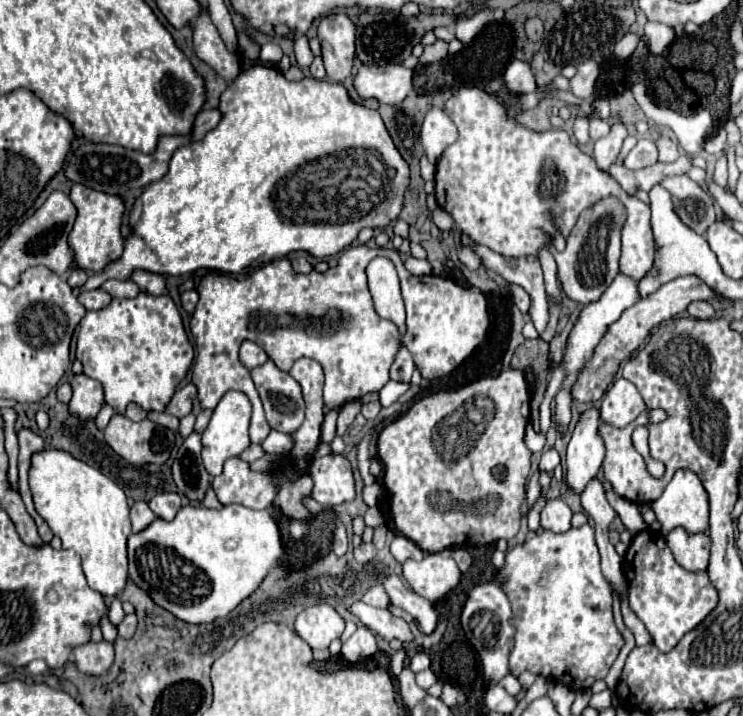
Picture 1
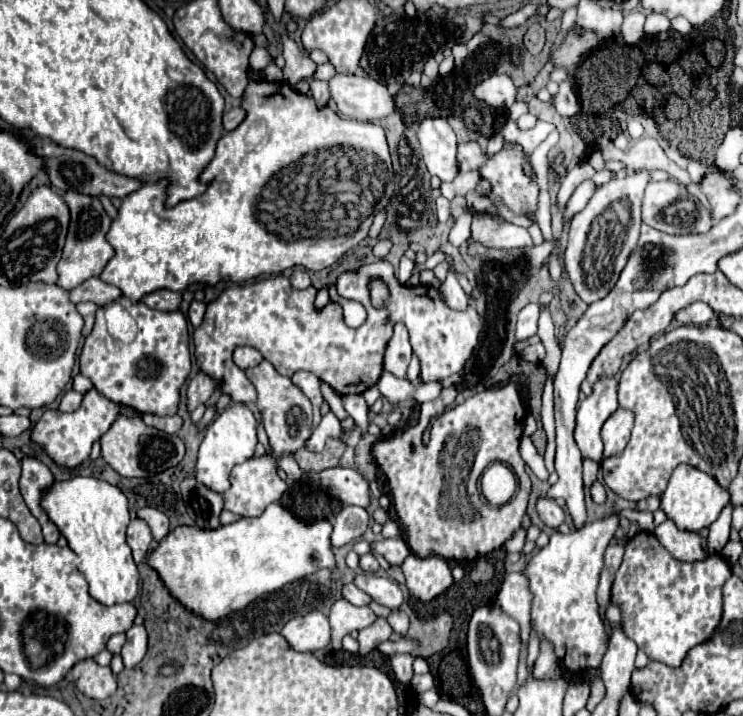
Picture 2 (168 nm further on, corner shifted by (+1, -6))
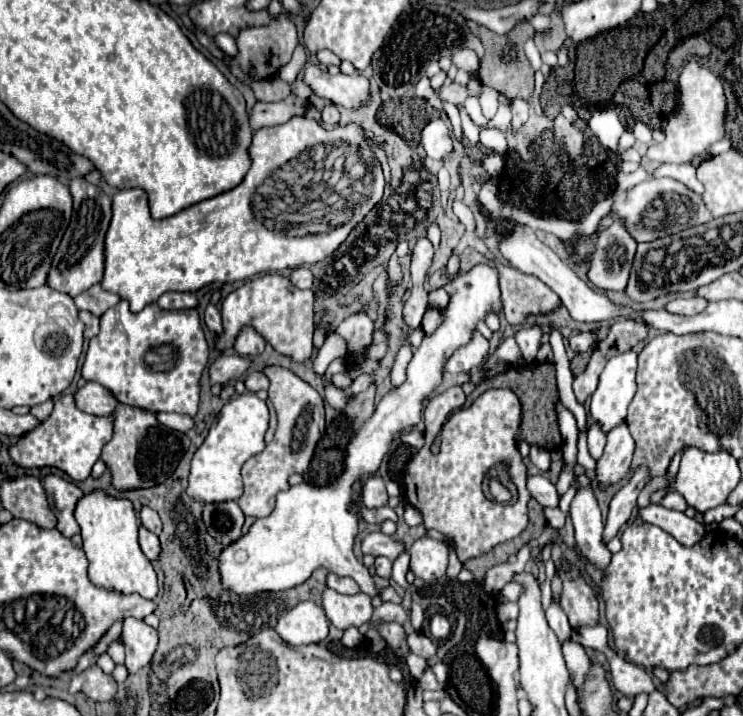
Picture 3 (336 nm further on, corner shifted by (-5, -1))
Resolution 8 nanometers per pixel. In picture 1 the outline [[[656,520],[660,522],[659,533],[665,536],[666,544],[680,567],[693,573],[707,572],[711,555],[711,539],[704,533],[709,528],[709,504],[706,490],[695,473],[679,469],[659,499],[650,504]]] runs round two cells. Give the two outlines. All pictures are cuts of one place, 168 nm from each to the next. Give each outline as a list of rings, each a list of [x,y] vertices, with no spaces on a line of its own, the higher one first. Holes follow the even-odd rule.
[[[688,469],[675,471],[670,483],[664,488],[662,496],[651,503],[650,507],[656,513],[656,520],[661,526],[659,533],[663,536],[678,527],[683,528],[690,535],[704,533],[709,528],[709,504],[706,490],[697,475]]]
[[[678,527],[665,535],[666,544],[680,567],[693,573],[707,572],[711,555],[711,539],[706,533],[687,534]]]

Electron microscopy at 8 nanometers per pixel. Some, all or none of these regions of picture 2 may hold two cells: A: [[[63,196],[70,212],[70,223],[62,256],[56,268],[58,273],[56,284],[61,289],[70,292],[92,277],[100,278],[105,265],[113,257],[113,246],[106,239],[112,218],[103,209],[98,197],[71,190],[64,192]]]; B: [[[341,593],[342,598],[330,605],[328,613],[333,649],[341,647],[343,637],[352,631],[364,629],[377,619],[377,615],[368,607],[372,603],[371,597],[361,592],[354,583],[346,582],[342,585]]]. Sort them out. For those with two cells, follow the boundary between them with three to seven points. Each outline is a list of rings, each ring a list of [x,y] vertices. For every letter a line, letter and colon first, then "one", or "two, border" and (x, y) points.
A: one
B: two, border (341, 598), (346, 599), (351, 604), (367, 606)

